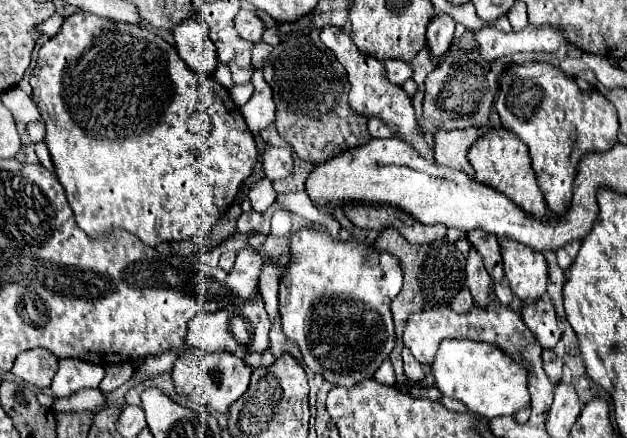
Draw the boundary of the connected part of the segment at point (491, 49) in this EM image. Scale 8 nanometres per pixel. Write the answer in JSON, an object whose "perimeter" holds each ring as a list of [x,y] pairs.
{"perimeter":[[[528,25],[520,33],[516,31],[502,33],[496,27],[482,27],[474,31],[474,37],[484,61],[498,61],[500,57],[506,55],[530,53],[530,51],[554,53],[564,43],[564,37],[558,29],[534,27],[534,25]]]}

